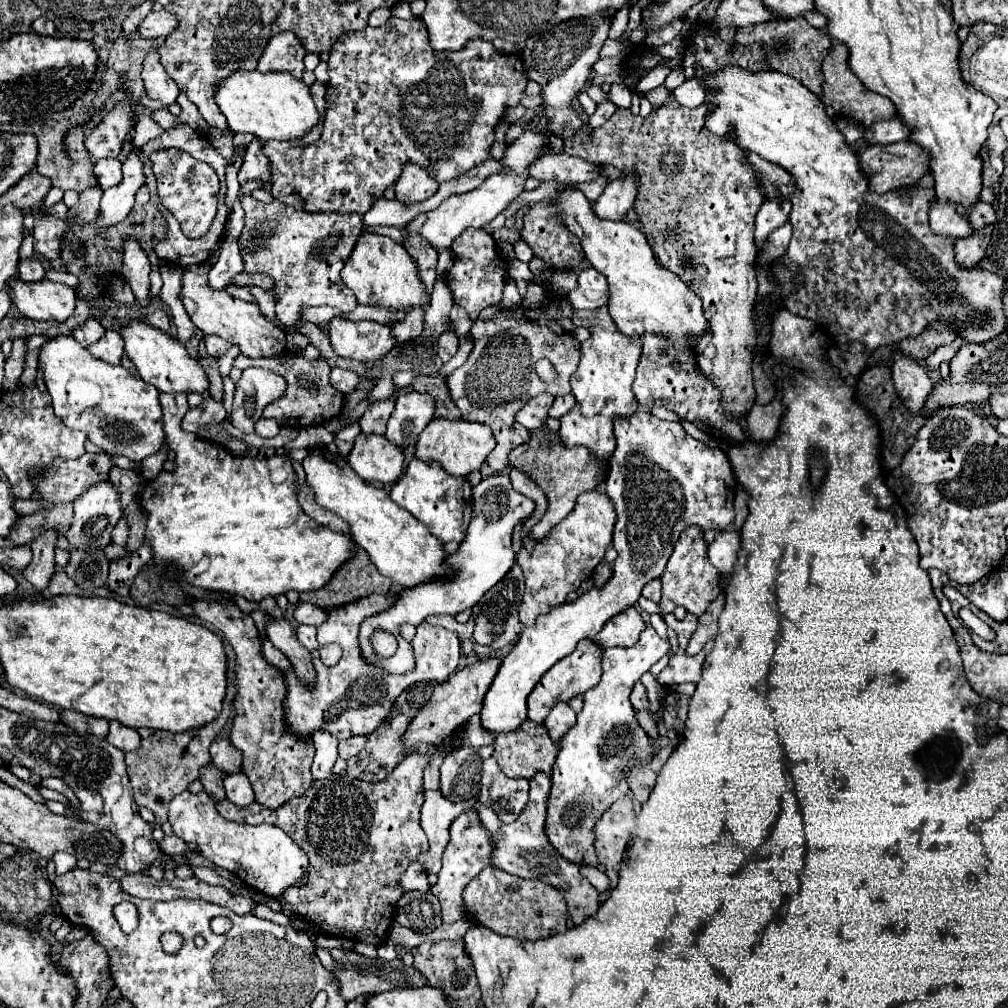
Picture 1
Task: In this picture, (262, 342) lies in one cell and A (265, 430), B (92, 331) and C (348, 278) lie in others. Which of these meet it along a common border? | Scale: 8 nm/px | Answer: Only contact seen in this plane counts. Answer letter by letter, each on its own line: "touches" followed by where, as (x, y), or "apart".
A: apart
B: apart
C: apart

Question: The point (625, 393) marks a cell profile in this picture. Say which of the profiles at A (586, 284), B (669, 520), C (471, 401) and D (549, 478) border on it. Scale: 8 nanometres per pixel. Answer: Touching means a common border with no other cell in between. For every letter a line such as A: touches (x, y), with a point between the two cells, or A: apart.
A: touches (590, 309)
B: touches (614, 433)
C: touches (575, 368)
D: touches (580, 446)

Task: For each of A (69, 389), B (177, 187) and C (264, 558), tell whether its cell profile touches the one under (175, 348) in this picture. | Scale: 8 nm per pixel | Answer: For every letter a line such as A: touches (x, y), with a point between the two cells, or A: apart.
A: touches (146, 382)
B: apart
C: touches (171, 393)

